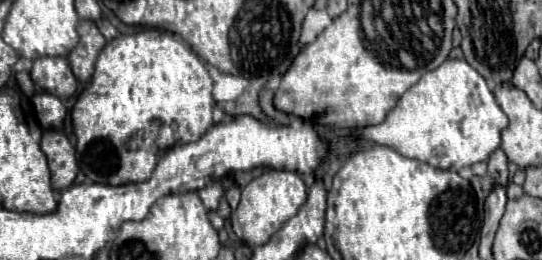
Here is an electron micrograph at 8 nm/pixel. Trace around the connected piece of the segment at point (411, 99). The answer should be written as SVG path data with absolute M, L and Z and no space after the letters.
M447 59L409 87L381 125L361 129L359 141L387 145L405 157L439 169L453 167L453 171L459 171L487 161L499 147L505 127L507 115L497 105L485 79L465 59Z

